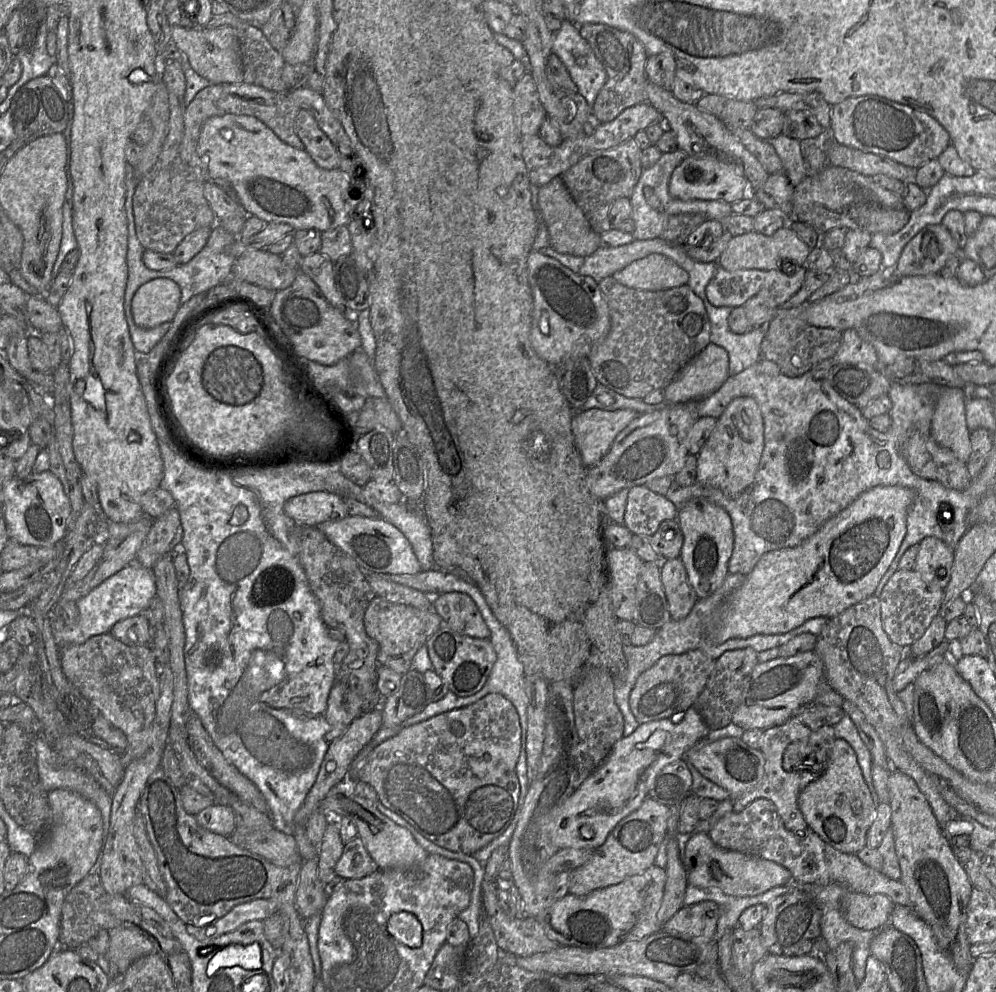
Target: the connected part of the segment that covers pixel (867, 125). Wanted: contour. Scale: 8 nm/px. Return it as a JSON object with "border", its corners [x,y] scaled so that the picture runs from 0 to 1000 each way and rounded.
{"border":[[[881,96],[853,98],[835,107],[834,140],[866,153],[923,169],[941,159],[954,145],[951,131],[932,114]]]}

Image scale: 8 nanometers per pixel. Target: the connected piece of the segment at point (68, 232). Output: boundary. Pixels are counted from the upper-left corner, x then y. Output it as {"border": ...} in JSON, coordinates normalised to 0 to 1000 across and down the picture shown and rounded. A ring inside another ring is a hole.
{"border":[[[67,156],[65,165],[65,174],[67,179],[67,193],[63,205],[63,224],[62,224],[62,241],[60,246],[59,255],[57,257],[52,278],[53,281],[60,273],[62,264],[67,256],[78,250],[78,245],[73,231],[73,181],[70,173],[70,159]]]}

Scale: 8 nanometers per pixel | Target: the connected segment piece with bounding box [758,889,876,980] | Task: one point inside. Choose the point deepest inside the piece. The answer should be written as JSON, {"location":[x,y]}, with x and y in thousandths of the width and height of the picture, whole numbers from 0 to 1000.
{"location":[799,923]}

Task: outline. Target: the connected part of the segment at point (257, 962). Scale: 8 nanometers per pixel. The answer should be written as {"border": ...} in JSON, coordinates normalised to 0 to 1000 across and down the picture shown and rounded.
{"border":[[[233,952],[220,956],[209,971],[208,982],[212,983],[220,977],[235,974],[247,978],[265,978],[264,962],[260,952]]]}

